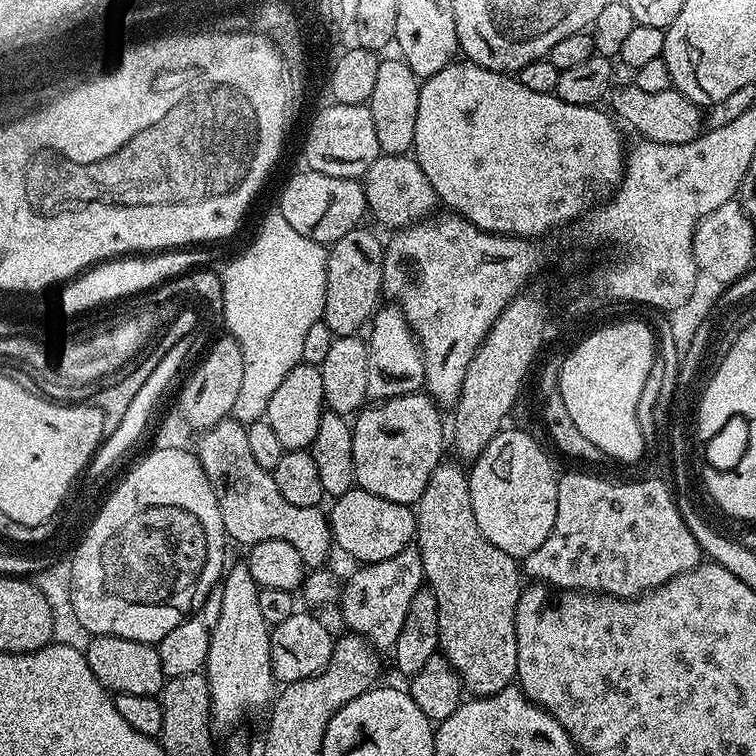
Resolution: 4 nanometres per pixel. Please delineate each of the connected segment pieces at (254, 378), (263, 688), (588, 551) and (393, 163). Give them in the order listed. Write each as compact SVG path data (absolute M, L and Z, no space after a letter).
M272 210L272 213L265 218L260 224L260 229L256 232L256 237L252 240L252 245L245 250L241 256L236 256L222 271L222 281L224 288L224 310L222 324L228 328L227 331L240 343L242 350L242 358L244 359L244 369L242 370L242 390L238 390L238 398L232 407L232 416L239 420L241 424L247 426L256 420L265 419L268 415L268 407L270 406L270 398L274 398L274 390L278 390L278 386L282 386L282 378L286 378L286 374L290 374L290 370L294 370L296 364L301 363L300 355L302 354L302 342L306 338L306 334L310 331L310 326L321 323L324 315L324 299L326 298L326 266L328 265L328 248L325 245L314 242L310 238L306 238L306 234L298 234L298 230L294 230L294 226L290 226L290 222L286 222L286 218L282 218L282 214L278 210Z
M240 562L227 569L222 576L222 610L216 626L211 628L210 650L206 675L210 694L212 695L212 723L217 729L228 728L239 722L247 708L260 708L269 703L274 696L274 677L270 662L270 626L266 618L262 618L262 609L258 606L260 585L254 574L250 574L247 563Z
M586 470L568 472L565 476L563 473L556 482L558 514L554 518L554 530L550 530L550 538L546 538L534 554L523 557L523 575L532 576L528 578L556 590L635 598L661 588L678 574L698 567L702 562L700 547L684 528L682 514L676 512L678 506L672 507L667 486L663 479L658 479L655 483L616 488L610 483L591 480Z
M408 154L403 156L381 155L368 167L362 177L368 212L376 215L388 230L399 230L410 224L423 221L433 215L432 207L437 207L436 191L430 186L426 174L422 174L420 164Z

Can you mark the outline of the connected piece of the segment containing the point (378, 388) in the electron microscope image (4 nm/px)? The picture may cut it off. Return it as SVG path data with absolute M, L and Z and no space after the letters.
M385 306L377 307L371 321L370 329L372 328L372 333L366 336L366 343L368 346L368 361L366 362L366 394L368 395L368 400L372 402L383 402L386 400L393 400L399 396L410 396L419 393L421 389L424 388L424 352L420 349L420 341L417 340L416 336L412 332L412 328L406 322L404 317L404 311L398 306L388 306L392 308L384 308Z

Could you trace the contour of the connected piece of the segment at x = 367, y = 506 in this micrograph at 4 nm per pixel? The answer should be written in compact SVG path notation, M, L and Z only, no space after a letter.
M359 486L335 497L333 504L336 505L330 511L330 523L335 547L360 560L356 562L361 565L381 564L386 558L394 558L416 539L416 514L409 505L378 498L378 494L370 494Z

